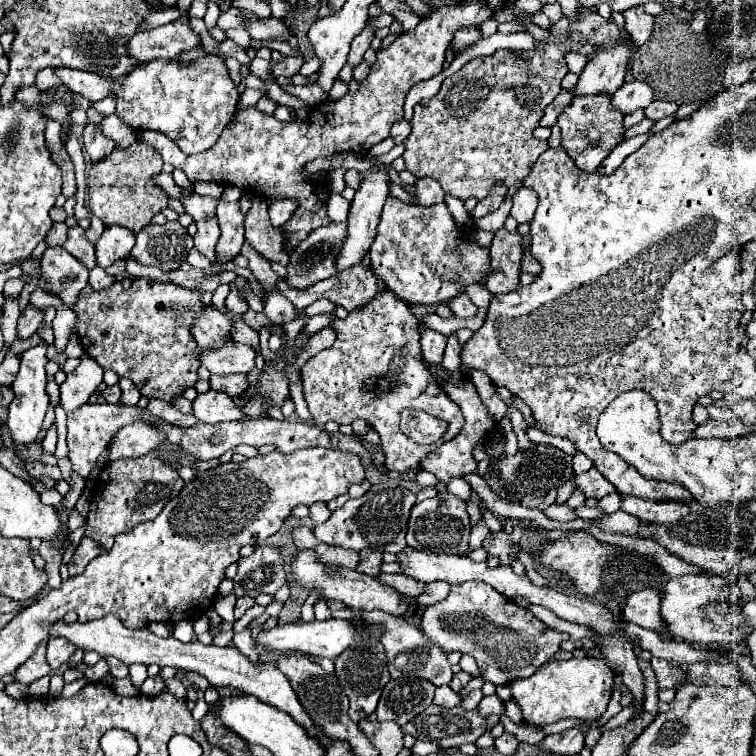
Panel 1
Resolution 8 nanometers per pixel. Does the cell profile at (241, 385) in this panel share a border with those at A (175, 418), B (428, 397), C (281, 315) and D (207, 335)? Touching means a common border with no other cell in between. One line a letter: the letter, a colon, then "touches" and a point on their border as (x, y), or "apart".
A: apart
B: apart
C: apart
D: apart

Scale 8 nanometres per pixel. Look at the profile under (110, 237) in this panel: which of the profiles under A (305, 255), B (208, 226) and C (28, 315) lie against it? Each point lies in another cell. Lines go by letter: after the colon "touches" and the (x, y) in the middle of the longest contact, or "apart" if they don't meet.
A: apart
B: apart
C: apart

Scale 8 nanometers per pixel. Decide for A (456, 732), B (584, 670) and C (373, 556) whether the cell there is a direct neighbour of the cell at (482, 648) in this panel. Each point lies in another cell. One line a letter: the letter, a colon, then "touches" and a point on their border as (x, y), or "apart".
A: apart
B: touches (532, 673)
C: apart

